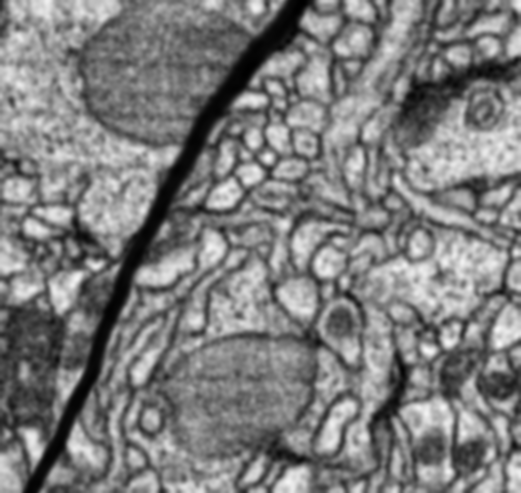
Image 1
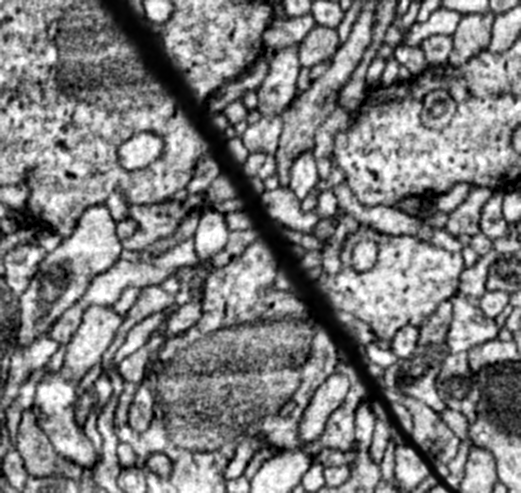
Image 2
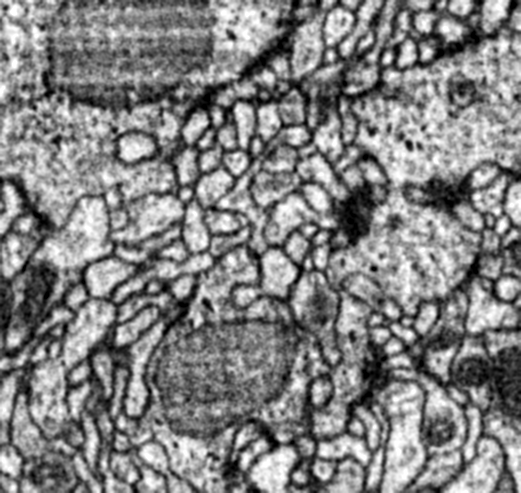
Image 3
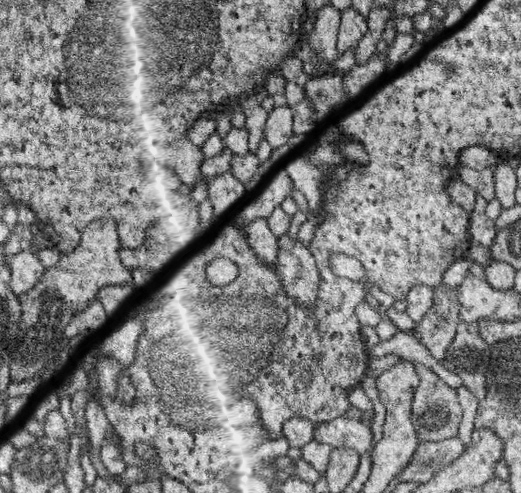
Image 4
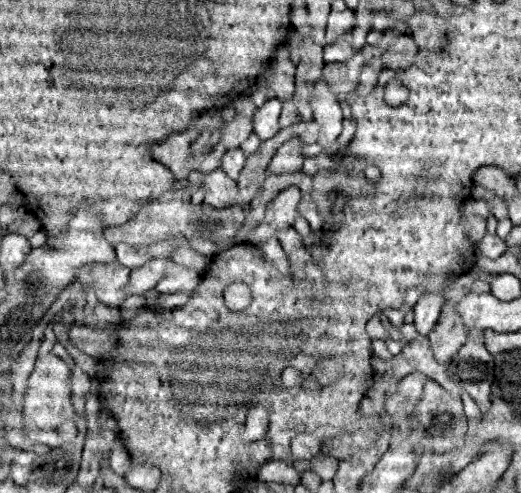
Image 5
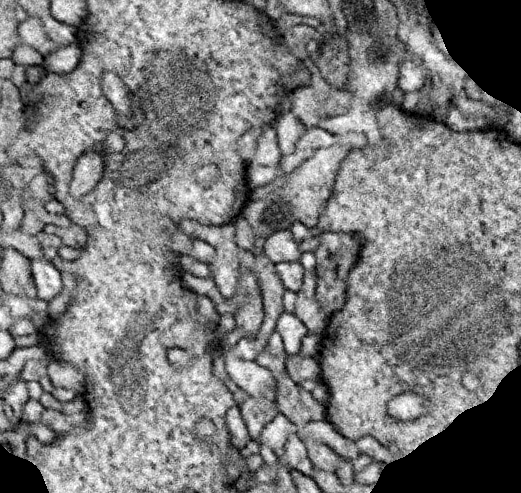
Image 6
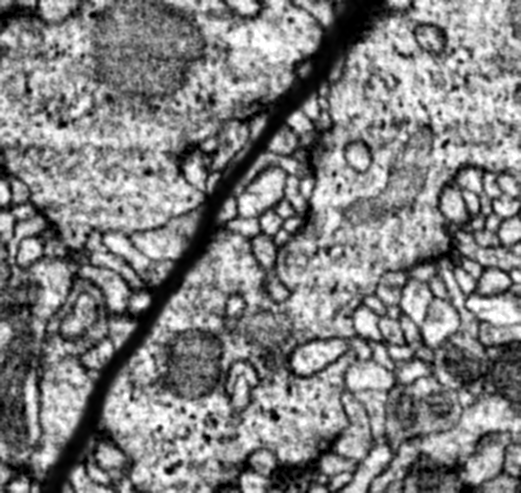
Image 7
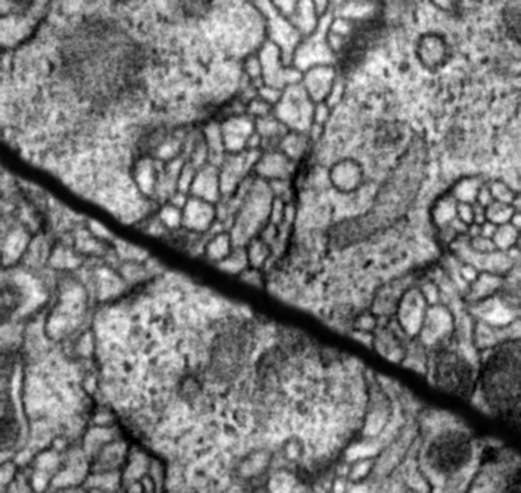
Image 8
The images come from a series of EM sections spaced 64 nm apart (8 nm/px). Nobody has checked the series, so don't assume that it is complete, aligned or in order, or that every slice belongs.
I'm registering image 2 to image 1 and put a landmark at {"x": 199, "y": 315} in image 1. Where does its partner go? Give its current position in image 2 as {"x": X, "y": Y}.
{"x": 195, "y": 307}

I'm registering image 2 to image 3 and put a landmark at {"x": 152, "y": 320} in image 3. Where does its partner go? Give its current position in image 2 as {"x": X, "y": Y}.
{"x": 161, "y": 326}

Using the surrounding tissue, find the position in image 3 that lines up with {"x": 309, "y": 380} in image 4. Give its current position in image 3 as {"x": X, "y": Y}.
{"x": 318, "y": 396}

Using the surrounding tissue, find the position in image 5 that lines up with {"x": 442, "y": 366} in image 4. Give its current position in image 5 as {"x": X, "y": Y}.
{"x": 447, "y": 378}

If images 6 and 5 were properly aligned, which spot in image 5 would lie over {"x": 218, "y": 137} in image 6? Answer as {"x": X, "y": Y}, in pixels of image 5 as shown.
{"x": 205, "y": 317}

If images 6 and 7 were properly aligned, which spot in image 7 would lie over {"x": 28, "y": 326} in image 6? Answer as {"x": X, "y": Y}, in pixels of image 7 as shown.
{"x": 460, "y": 277}

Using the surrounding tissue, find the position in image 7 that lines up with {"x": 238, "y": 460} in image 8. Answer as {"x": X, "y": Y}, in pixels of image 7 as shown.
{"x": 209, "y": 461}

